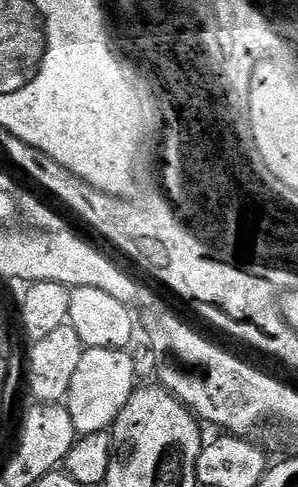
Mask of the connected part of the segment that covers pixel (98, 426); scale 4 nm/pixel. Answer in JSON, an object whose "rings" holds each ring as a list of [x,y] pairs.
{"rings":[[[84,348],[81,363],[69,382],[65,406],[73,419],[76,434],[105,433],[121,407],[129,400],[137,388],[134,363],[126,349],[89,349]]]}

